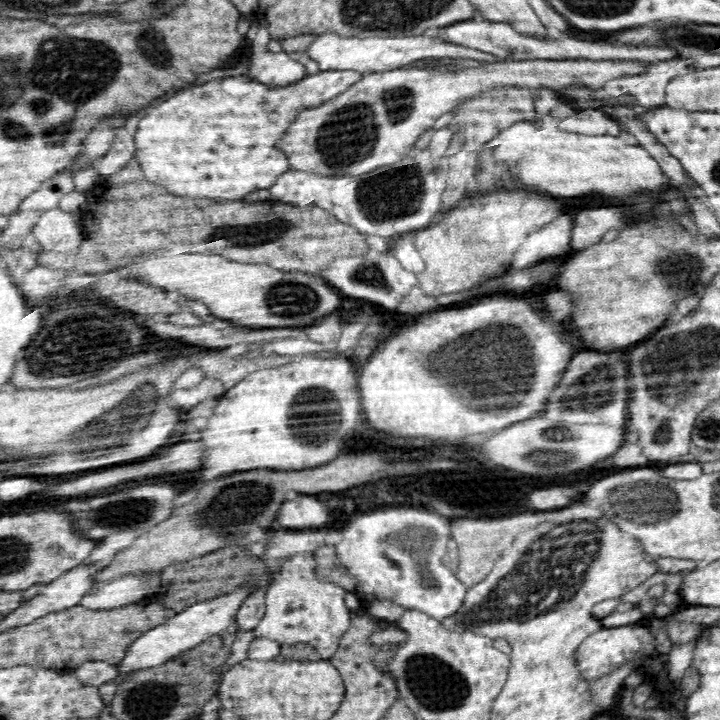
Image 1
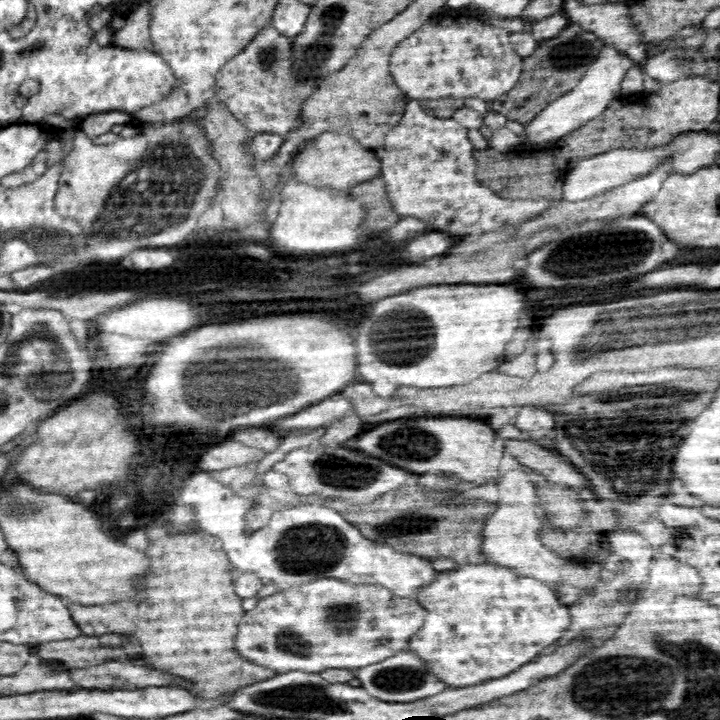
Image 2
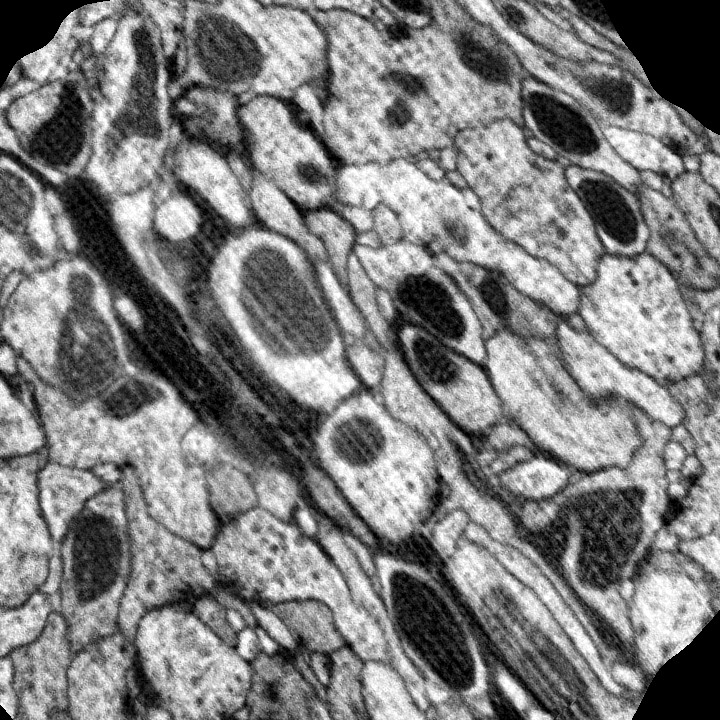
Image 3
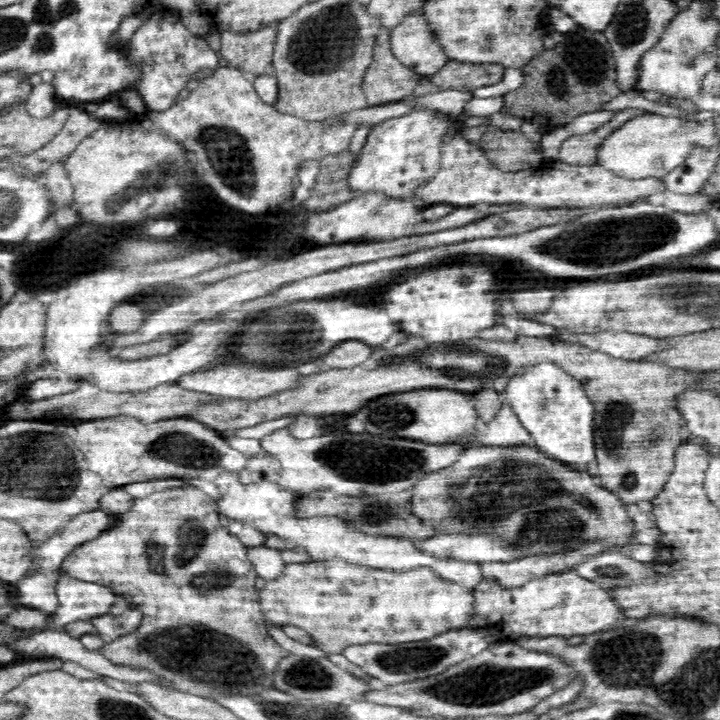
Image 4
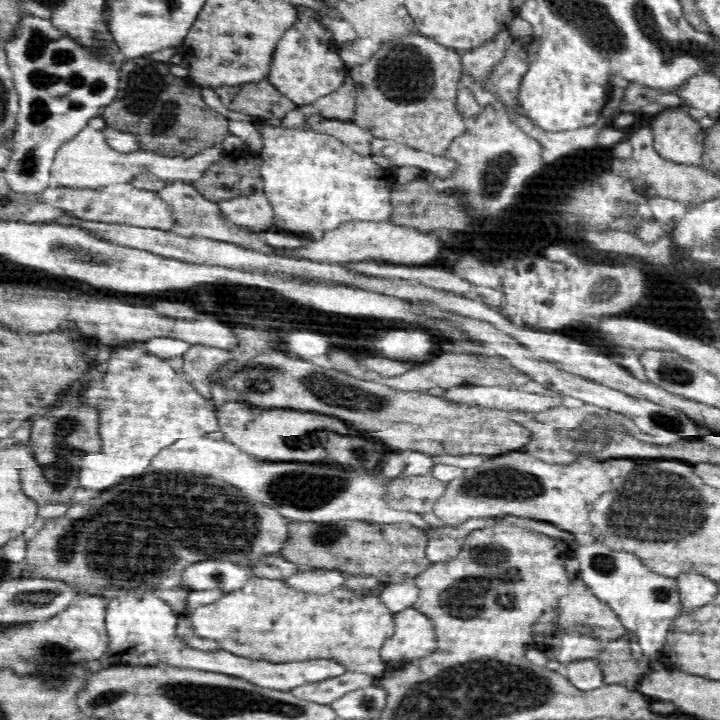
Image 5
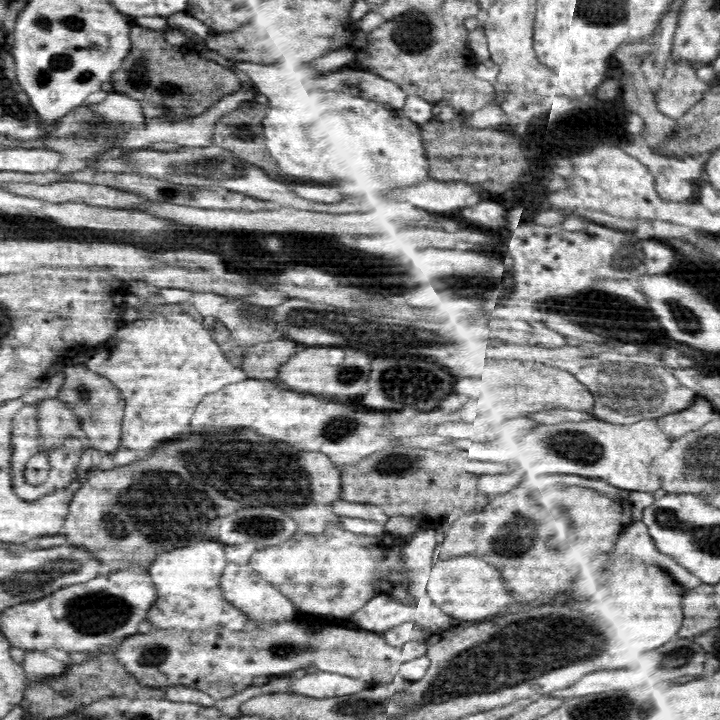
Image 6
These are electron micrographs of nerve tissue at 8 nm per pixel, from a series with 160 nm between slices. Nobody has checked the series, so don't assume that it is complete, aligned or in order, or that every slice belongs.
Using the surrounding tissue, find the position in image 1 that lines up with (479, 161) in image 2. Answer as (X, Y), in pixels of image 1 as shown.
(258, 592)

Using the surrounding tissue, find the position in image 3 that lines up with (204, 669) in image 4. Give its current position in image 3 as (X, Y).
(493, 40)

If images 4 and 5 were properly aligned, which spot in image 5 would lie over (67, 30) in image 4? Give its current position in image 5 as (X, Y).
(651, 55)

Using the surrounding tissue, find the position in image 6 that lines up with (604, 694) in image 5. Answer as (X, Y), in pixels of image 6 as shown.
(663, 650)

